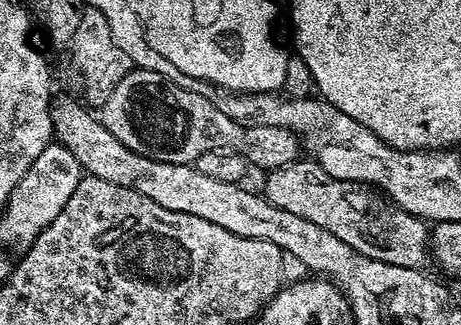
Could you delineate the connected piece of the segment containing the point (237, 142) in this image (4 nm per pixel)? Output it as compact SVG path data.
M131 68L124 80L112 88L112 96L108 96L100 108L100 120L104 128L108 128L108 132L120 140L120 144L124 144L124 148L132 148L132 152L140 156L168 164L192 164L209 150L228 150L240 154L251 167L259 166L262 172L280 170L283 166L291 166L293 162L299 161L300 139L291 130L275 126L242 126L236 120L224 116L217 101L209 102L204 95L198 93L197 89L186 90L156 72Z

